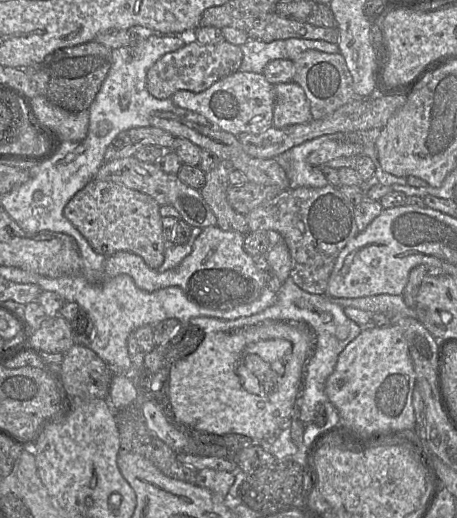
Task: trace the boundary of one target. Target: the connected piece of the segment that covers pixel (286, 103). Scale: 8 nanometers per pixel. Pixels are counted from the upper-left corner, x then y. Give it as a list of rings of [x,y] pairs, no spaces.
[[[295,82],[278,83],[274,90],[273,127],[283,128],[313,120],[310,102],[300,85]]]

